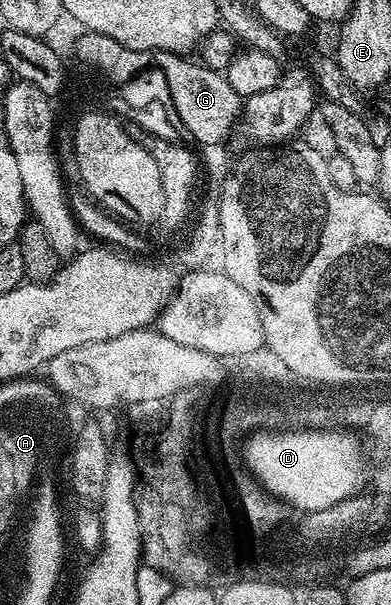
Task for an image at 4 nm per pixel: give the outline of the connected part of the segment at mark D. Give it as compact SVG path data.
M262 429L246 443L246 463L249 474L265 487L269 494L299 511L328 509L345 498L352 498L363 490L364 443L353 430L329 429Z

